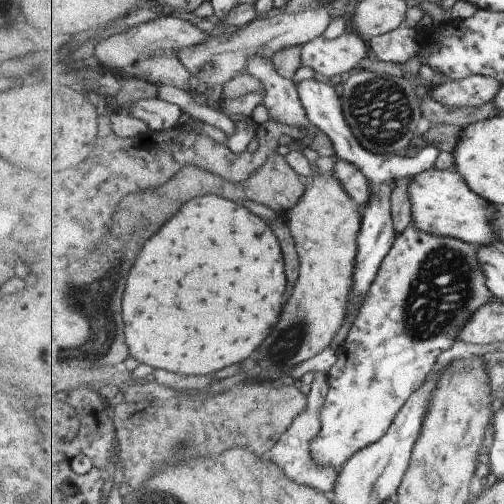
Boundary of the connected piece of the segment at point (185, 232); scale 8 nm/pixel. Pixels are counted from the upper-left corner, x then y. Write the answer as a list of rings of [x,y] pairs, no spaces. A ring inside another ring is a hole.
[[[202,195],[185,204],[141,250],[137,264],[129,274],[123,300],[126,343],[133,357],[155,369],[163,368],[187,376],[213,374],[247,360],[265,342],[279,320],[285,292],[287,276],[283,250],[267,221],[249,212],[238,201]],[[237,306],[239,326],[243,326],[245,334],[257,336],[237,336]]]

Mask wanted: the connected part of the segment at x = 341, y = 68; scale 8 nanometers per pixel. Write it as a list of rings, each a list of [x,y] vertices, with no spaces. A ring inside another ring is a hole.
[[[349,26],[337,40],[320,36],[302,46],[301,66],[323,76],[339,74],[345,78],[346,72],[357,68],[361,60],[367,57],[372,57],[370,43],[365,42],[361,34]]]

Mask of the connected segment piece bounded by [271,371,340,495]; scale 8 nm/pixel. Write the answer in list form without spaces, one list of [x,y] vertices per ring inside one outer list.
[[[317,371],[314,381],[311,383],[311,390],[308,394],[309,406],[303,414],[297,416],[292,422],[292,426],[288,428],[281,440],[271,449],[271,458],[283,466],[285,474],[291,476],[291,480],[303,482],[309,486],[314,486],[323,490],[326,494],[333,493],[337,478],[339,478],[340,470],[335,470],[333,466],[319,466],[317,460],[311,454],[311,444],[322,428],[321,412],[325,406],[327,395],[329,394],[329,383],[327,373]]]

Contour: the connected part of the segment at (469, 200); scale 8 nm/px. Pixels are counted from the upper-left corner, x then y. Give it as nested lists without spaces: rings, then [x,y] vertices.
[[[433,167],[413,176],[407,194],[411,200],[412,221],[421,232],[441,238],[457,238],[476,247],[491,246],[499,242],[499,234],[493,226],[495,212],[491,212],[491,204],[485,197],[473,192],[464,176],[456,169],[437,170]]]

